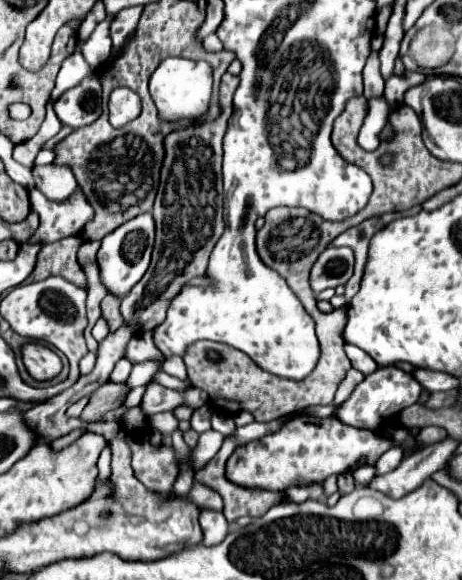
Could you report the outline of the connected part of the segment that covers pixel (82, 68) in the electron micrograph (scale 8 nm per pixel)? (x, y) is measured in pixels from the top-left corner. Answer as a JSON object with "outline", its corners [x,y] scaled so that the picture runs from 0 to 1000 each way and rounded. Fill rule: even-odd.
{"outline":[[[169,71],[165,84],[139,102],[139,109],[130,116],[130,126],[126,126],[126,136],[121,136],[121,150],[113,153],[113,164],[108,164],[113,174],[121,174],[139,157],[156,153],[160,147],[169,147],[190,129],[195,116],[177,98],[173,78],[177,78],[177,71]]]}

